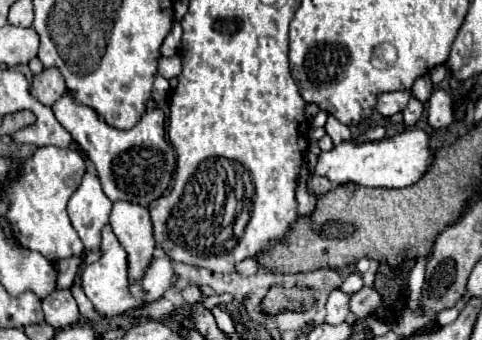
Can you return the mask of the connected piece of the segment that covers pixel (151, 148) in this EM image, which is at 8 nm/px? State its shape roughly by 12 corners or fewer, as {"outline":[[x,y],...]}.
{"outline":[[72,91],[52,105],[110,201],[148,207],[172,183],[166,117],[110,127]]}

